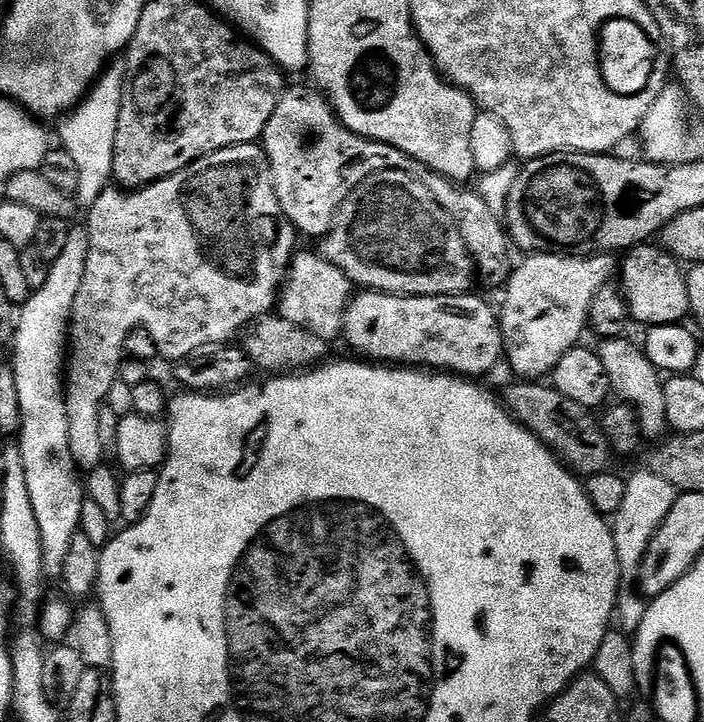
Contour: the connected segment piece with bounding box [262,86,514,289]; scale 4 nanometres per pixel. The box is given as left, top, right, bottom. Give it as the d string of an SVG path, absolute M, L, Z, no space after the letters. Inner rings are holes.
M289 87L285 91L262 137L262 147L272 166L272 177L276 183L278 202L286 214L286 218L296 227L297 233L304 235L305 232L308 236L322 238L336 223L340 207L344 205L348 195L363 180L382 170L402 170L406 174L417 176L419 180L424 181L430 194L434 194L434 198L438 198L438 206L442 206L452 215L452 220L458 226L458 230L472 255L474 272L479 283L481 280L488 288L503 289L507 285L508 279L512 277L514 245L508 235L501 213L490 210L490 206L486 206L486 198L482 198L479 190L472 189L471 192L471 187L455 184L450 178L437 172L431 172L425 164L418 162L418 158L410 158L410 154L406 154L394 146L383 144L377 140L367 140L364 136L354 134L336 116L335 108L328 103L328 97L315 87L307 87Z

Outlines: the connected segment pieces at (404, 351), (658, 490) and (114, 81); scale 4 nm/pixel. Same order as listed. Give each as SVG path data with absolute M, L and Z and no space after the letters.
M360 290L353 295L345 313L344 313L344 330L342 333L343 339L346 341L348 339L348 344L353 348L355 355L357 357L363 358L368 362L375 362L377 364L382 364L385 366L415 366L421 370L435 370L438 372L442 372L445 374L455 374L458 376L463 376L465 378L484 378L480 376L484 376L488 371L491 370L492 367L495 366L496 363L501 363L502 357L504 356L504 332L500 328L500 317L498 315L497 309L494 307L491 308L490 305L487 304L486 301L483 300L482 297L476 296L477 294L461 294L458 296L391 296L388 292L373 292L371 290Z
M651 470L636 472L632 477L628 476L626 481L625 498L622 500L621 508L614 515L611 529L614 546L618 550L620 575L625 581L635 581L640 571L640 564L644 561L646 550L650 546L658 526L662 526L666 514L670 514L670 506L674 506L678 490Z
M109 63L88 95L59 121L59 143L74 157L78 166L79 186L74 196L81 205L91 206L98 202L98 198L113 183L114 134L118 134L118 114L122 110L124 80L127 77L127 63Z

